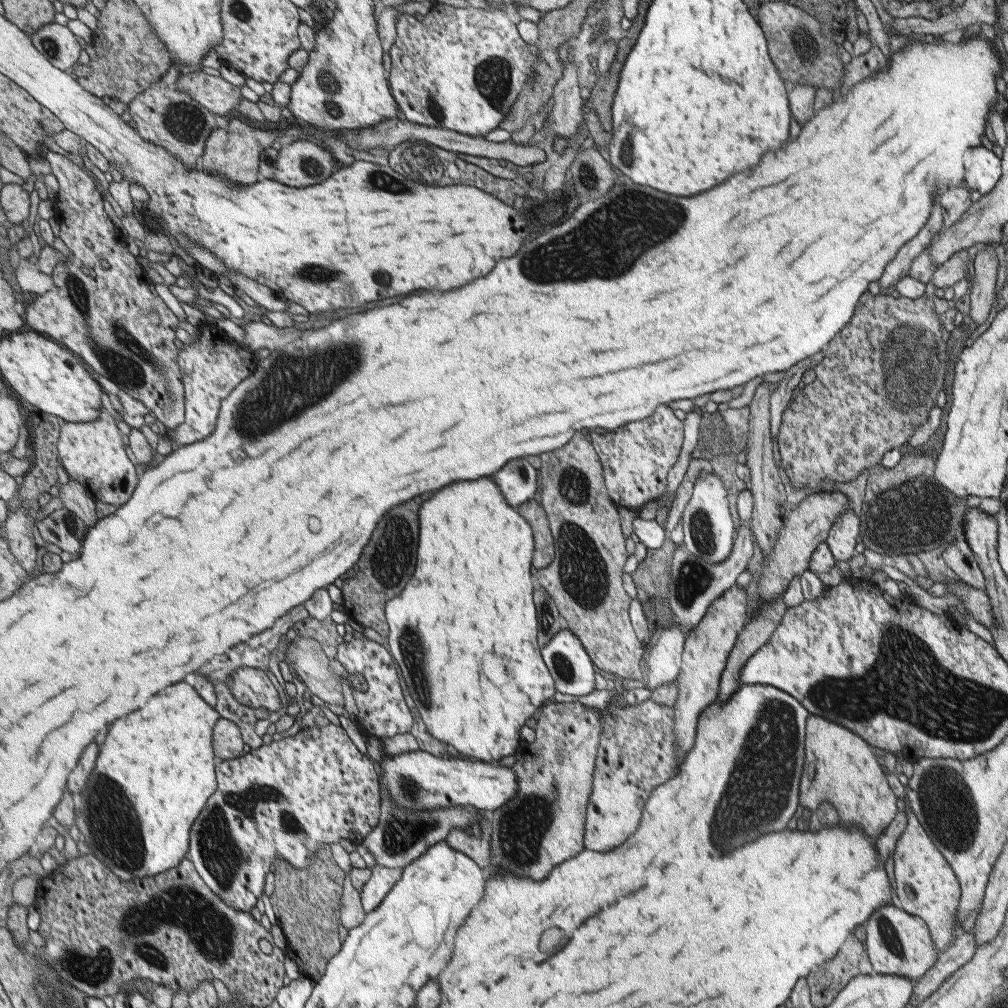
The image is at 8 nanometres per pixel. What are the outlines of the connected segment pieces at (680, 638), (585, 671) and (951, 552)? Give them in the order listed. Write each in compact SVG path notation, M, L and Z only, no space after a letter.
M673 625L670 629L660 631L658 643L654 647L647 647L648 643L645 645L642 672L644 679L648 680L649 689L677 679L687 634L680 625Z
M560 630L541 653L550 674L555 676L558 692L586 696L596 688L595 664L570 630Z
M966 540L949 545L943 552L943 560L960 581L964 581L974 588L985 590L985 576Z

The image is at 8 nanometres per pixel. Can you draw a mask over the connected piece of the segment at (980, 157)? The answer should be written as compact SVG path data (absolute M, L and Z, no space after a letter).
M978 146L964 156L966 182L971 191L988 194L994 190L1002 176L1001 159L994 152Z

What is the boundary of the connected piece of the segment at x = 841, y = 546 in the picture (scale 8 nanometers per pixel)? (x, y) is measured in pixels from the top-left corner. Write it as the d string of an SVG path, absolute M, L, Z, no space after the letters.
M851 508L846 509L838 521L834 522L825 543L829 546L835 561L850 561L854 556L856 540L860 536L860 520Z

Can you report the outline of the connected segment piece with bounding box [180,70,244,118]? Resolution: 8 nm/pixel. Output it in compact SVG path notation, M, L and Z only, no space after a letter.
M196 70L185 71L184 76L181 78L180 86L181 90L189 92L194 98L198 99L198 102L225 118L229 118L230 112L237 110L239 104L244 100L240 86L234 86L232 82L224 80L222 76L212 76L212 74L205 74Z

